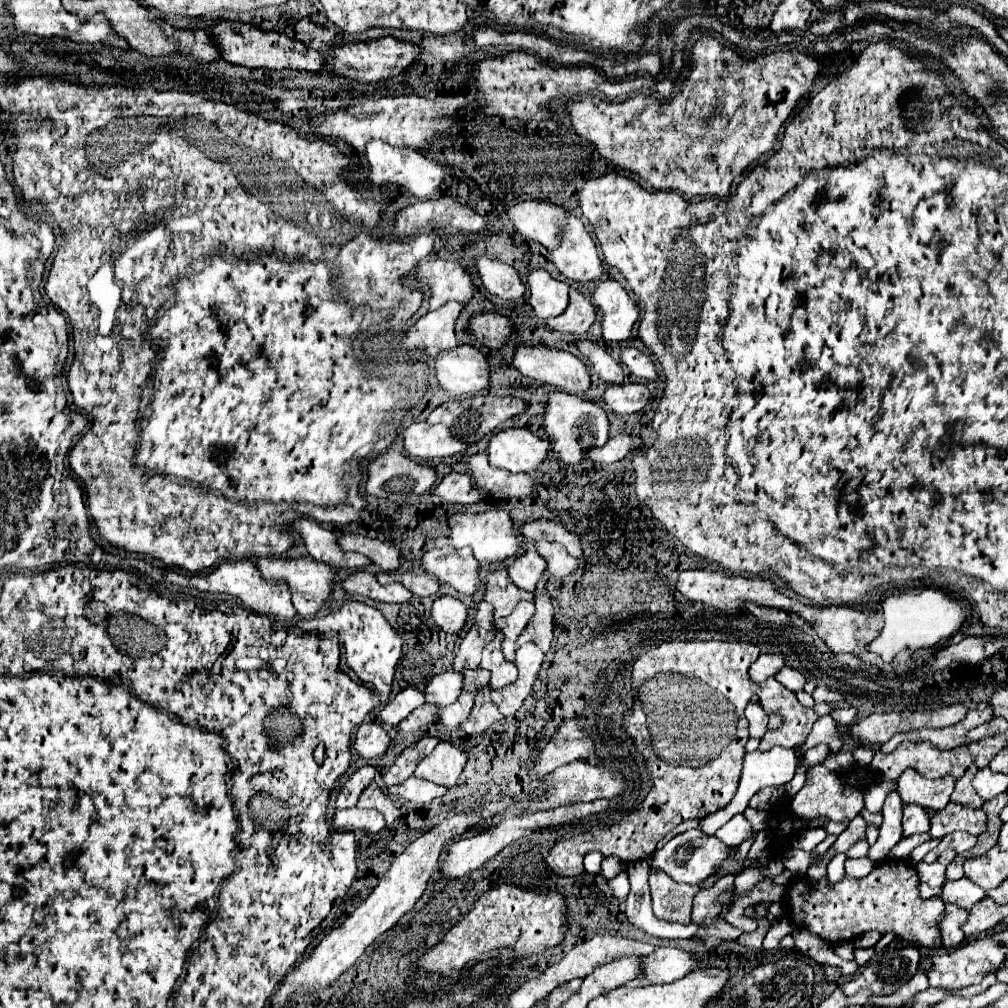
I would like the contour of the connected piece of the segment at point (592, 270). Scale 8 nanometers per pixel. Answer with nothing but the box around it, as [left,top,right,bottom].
[550,216,606,282]

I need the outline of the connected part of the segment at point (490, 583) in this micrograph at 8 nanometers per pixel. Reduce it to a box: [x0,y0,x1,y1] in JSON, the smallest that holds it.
[484,568,534,618]

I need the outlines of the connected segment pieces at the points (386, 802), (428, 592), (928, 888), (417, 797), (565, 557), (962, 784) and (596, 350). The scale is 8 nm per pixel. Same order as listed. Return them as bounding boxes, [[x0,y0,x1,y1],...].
[[358,782,398,824],[378,572,440,596],[916,850,956,900],[390,776,446,804],[536,540,579,579],[952,768,984,808],[576,340,626,384]]

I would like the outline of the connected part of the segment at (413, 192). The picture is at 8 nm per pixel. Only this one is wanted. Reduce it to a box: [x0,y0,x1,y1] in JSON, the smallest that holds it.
[366,140,446,200]

